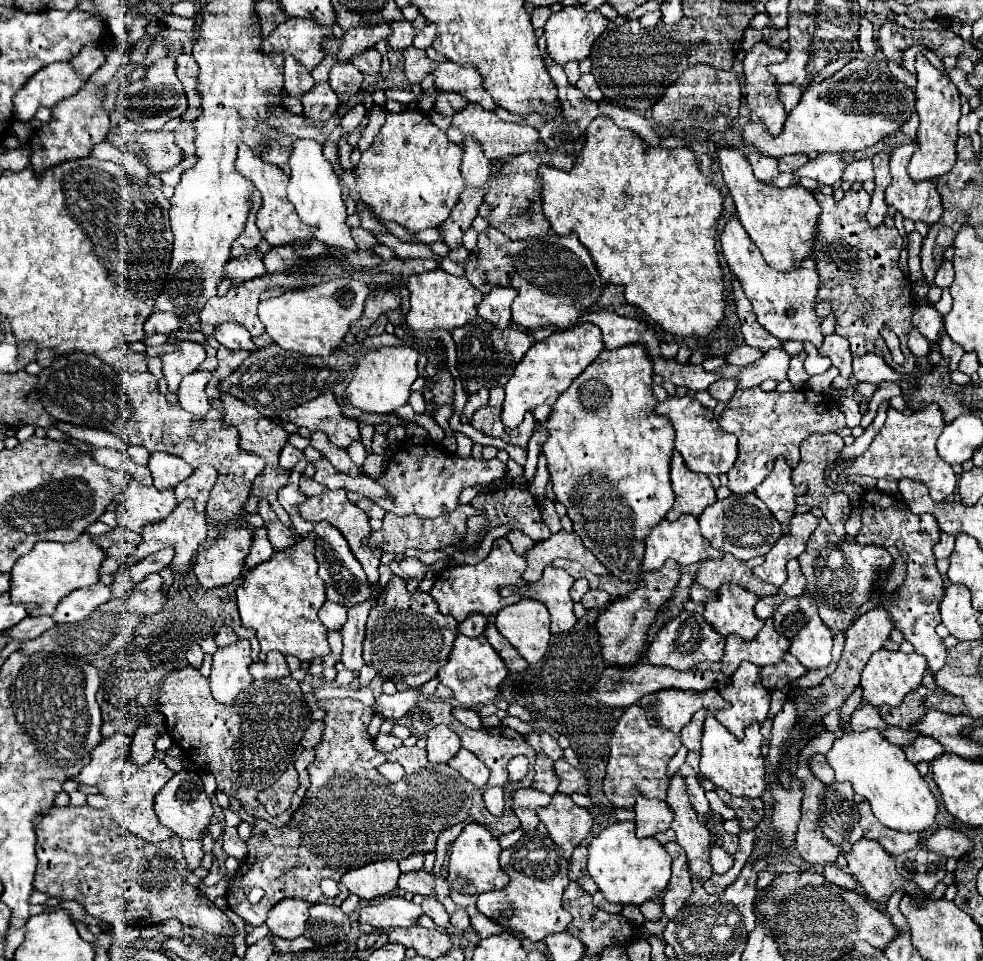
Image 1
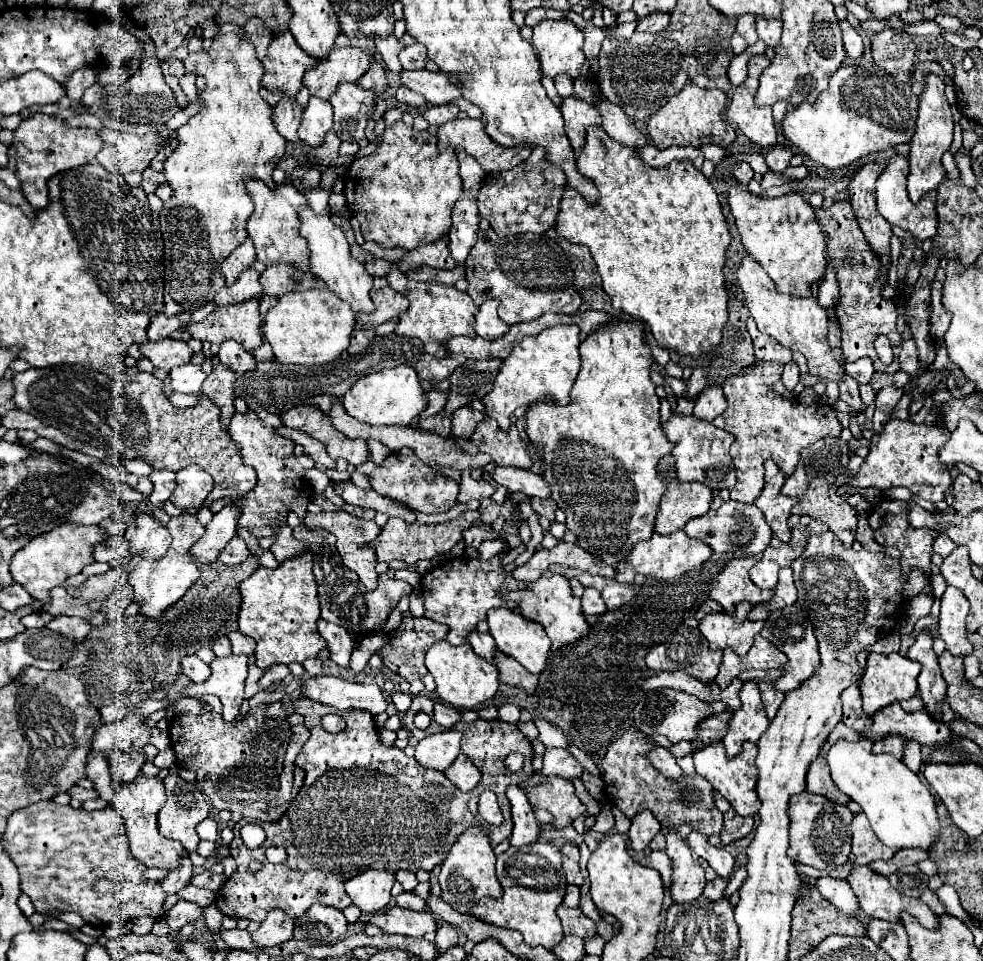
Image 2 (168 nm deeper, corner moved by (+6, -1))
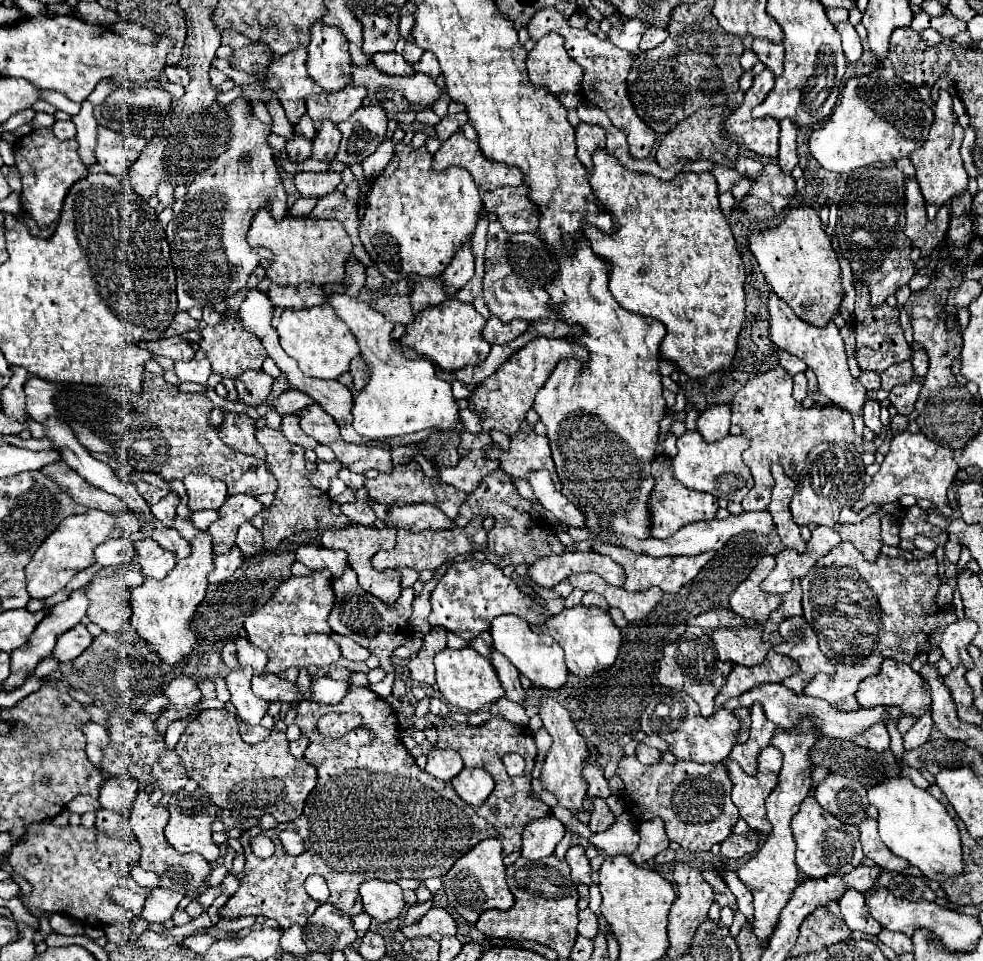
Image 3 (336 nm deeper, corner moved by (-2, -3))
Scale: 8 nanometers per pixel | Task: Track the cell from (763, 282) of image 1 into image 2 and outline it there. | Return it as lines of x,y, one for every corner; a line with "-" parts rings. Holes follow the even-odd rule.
747,253
741,255
741,263
737,267
737,283
745,295
749,313
753,315
761,333
775,337
781,345
785,345
791,351
801,351
807,357
811,375
819,375
821,379
831,379
831,381
839,381
843,377
843,369
829,353
829,343
825,339
827,313
823,307
819,307
817,297
813,293
803,297
791,297
791,295
779,293
775,289
775,283
763,271
763,267
755,263
755,259
747,257

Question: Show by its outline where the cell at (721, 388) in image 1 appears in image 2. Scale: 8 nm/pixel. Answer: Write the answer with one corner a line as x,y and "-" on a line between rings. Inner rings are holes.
709,385
699,393
693,415
705,421
713,421
717,415
725,411
725,407
727,407
727,401
725,401
723,389
719,385

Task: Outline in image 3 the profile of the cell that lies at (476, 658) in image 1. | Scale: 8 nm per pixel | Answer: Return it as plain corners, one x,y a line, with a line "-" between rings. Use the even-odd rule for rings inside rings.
473,647
465,649
443,649
435,655
435,669
437,669
437,685
443,699
459,709
465,709
467,713
475,713
481,709
487,709
491,703
501,699
505,695
503,685
497,677
495,667
489,659
481,657

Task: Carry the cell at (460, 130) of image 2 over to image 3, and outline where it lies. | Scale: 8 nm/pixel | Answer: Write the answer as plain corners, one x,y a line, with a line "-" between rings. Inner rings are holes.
461,131
449,137
433,155
433,171
443,171
453,165
467,169
481,191
515,187
523,183
523,173
519,169
485,159
479,143
465,139

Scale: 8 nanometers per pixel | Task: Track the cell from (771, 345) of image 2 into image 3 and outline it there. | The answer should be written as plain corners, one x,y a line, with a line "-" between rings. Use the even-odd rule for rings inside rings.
777,351
777,355
779,355
781,367
783,367
787,373
795,375
795,373
805,373
805,371
807,371
807,365
805,365
803,361
799,361
797,357
789,355
787,351

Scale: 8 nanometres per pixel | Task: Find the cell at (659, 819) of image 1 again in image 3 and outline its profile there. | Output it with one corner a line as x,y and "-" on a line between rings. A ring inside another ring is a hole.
661,819
641,823
639,825
639,835
641,835
641,843
631,855
633,863
637,863
637,865
645,865
657,853
661,853
669,847
669,837
665,835
665,827
663,827

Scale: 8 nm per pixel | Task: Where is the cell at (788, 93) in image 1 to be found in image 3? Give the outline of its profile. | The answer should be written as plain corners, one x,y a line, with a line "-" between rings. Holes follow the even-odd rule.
783,119
779,125
781,125
781,133
779,133
779,155
777,155
777,163
779,163
779,167
783,169
785,175
791,175
791,171
797,165
797,153
795,153
795,147
797,147
795,145
797,127
789,119

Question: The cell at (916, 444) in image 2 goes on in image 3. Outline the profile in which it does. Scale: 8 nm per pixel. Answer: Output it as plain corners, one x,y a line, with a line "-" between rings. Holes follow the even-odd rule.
903,431
891,439
891,449
885,455
885,461
881,463
881,469
873,475
871,483
865,487
859,505
855,505
855,511
861,511
867,505
885,505
885,503
895,503
903,495
913,495
917,499
929,499
941,513
943,517
951,515
951,507
947,503
947,489
955,479
957,473
957,463
955,463
957,451
937,445
931,439
927,439
923,433
909,433

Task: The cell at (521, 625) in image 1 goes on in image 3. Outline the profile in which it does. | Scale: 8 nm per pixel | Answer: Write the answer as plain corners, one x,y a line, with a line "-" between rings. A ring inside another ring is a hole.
501,615
493,621
491,625
491,635
495,641
495,649
503,653
521,675
525,675
531,681
533,689
547,689
547,691
557,691
565,685
567,681
567,667
563,659
563,649
551,635
539,635
533,633
529,623
525,619
519,619
517,615

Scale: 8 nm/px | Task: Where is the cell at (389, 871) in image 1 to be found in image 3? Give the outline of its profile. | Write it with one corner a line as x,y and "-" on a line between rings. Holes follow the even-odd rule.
365,881
361,887
361,897
363,897
363,907
365,913
369,913
375,921
391,921
397,919
403,913
405,901
403,901
403,891
397,883
389,881

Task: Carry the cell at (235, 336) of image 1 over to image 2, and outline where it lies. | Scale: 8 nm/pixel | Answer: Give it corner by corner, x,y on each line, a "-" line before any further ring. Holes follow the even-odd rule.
223,341
219,351
219,361
229,365
237,375
255,369
255,357
247,353
237,341

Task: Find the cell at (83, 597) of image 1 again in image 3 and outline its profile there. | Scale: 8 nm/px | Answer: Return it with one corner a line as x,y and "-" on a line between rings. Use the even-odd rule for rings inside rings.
79,623
73,629
69,629
63,635
59,635
57,645
53,649
53,657
59,659
61,663
73,661
73,659
77,659
91,645
91,641
93,639
91,639
89,631
85,629
83,623

